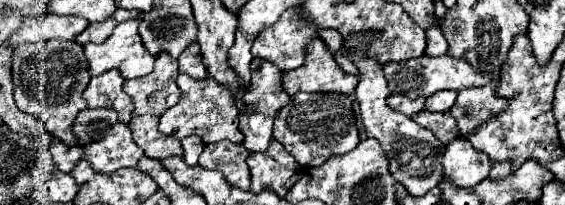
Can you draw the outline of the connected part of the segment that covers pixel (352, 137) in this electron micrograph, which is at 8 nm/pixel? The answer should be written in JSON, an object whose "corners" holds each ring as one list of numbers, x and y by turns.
{"corners":[[295,94,287,106,283,106,275,114,273,138,285,146,285,150,297,160,301,166,319,166,331,154,345,154,359,144,359,132,355,126,355,114,351,108,351,98,345,94]]}

